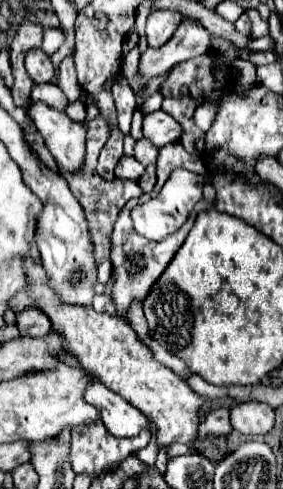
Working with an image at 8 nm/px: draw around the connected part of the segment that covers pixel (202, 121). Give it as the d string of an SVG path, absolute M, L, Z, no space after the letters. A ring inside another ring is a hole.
M204 102L204 104L196 110L196 116L194 116L196 126L198 126L200 130L208 132L210 126L212 126L212 122L214 122L214 116L216 116L216 102Z

